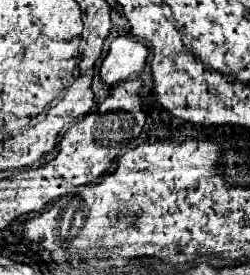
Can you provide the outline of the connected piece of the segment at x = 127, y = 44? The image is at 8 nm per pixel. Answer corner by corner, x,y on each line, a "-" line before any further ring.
117,38
109,46
109,54
105,56
99,76
107,86
117,86
125,82
129,76
137,76
147,60
147,46
133,38

